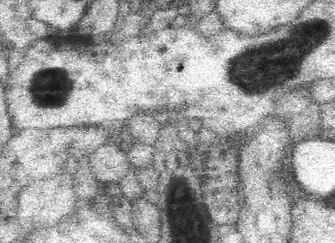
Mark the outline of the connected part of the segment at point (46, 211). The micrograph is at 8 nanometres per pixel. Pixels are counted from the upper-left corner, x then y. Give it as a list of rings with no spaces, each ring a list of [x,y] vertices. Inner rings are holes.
[[[62,168],[58,174],[48,178],[36,178],[24,186],[18,194],[18,218],[30,226],[50,226],[60,222],[74,206],[76,192],[72,174]]]

